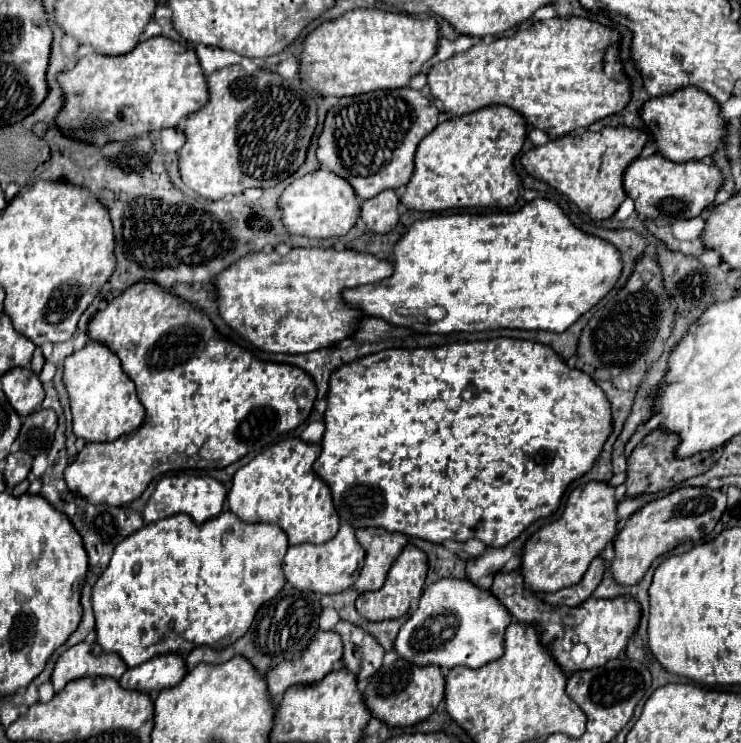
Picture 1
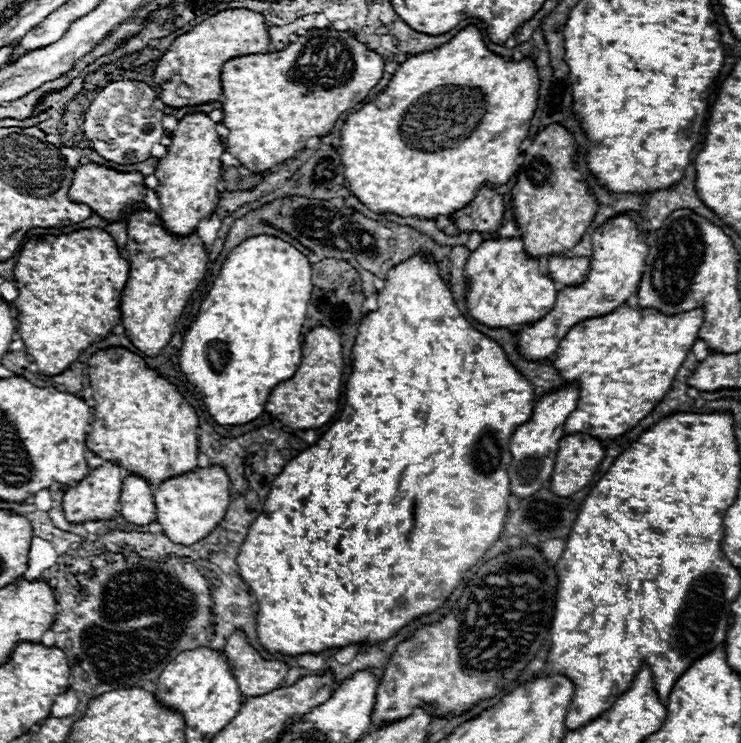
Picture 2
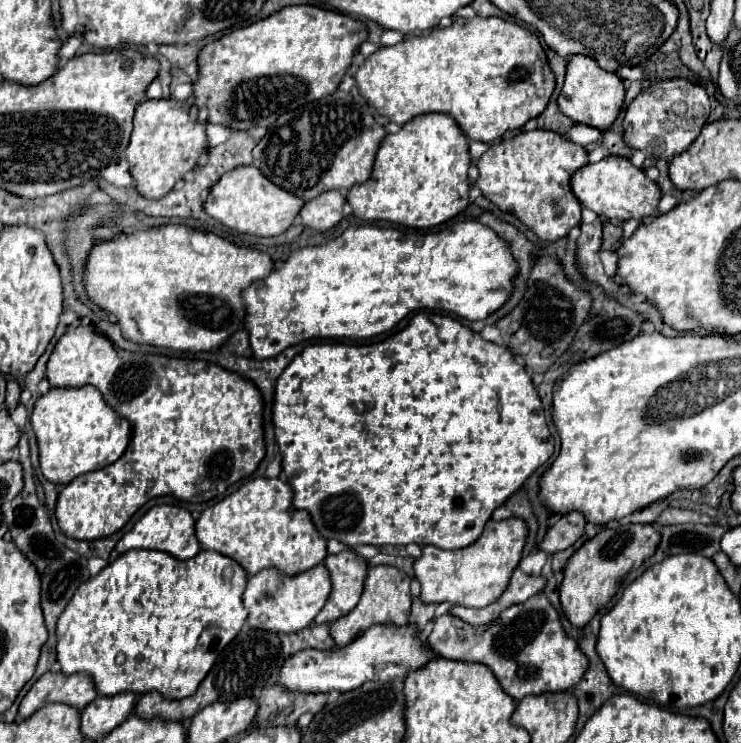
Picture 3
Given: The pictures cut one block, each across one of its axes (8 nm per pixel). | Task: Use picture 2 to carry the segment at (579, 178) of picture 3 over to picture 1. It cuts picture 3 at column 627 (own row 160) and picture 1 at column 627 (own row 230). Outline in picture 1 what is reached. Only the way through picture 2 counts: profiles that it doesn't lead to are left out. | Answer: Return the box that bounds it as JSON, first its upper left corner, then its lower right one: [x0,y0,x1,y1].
[624,154,724,224]

